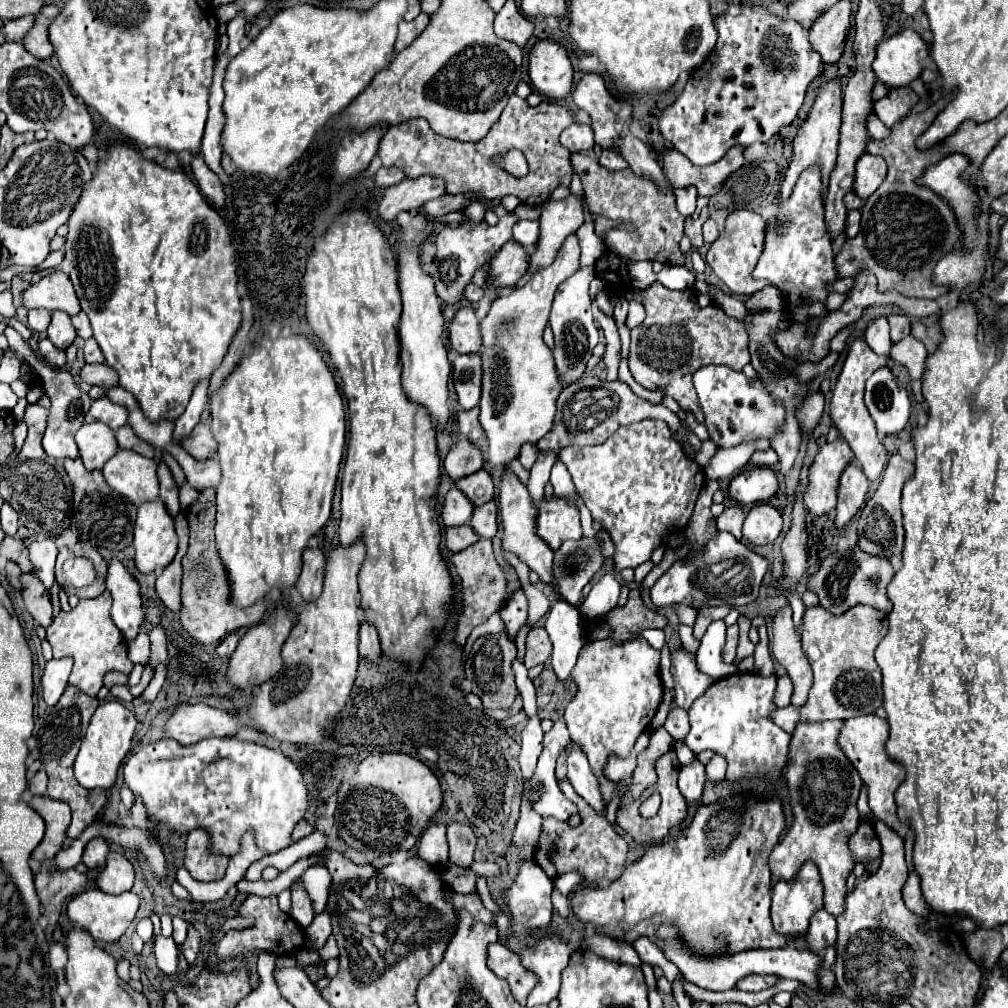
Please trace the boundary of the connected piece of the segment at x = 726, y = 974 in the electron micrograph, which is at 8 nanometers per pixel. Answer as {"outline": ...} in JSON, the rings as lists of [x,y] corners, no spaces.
{"outline":[[[661,927],[657,931],[657,941],[655,945],[659,949],[663,949],[665,957],[675,963],[679,967],[679,971],[685,975],[687,981],[703,987],[703,989],[711,989],[711,991],[729,991],[737,985],[737,981],[741,981],[747,975],[777,975],[783,979],[795,979],[811,989],[819,989],[817,987],[817,969],[821,965],[821,955],[811,953],[807,947],[781,947],[781,949],[751,949],[751,951],[743,951],[743,953],[735,953],[735,955],[727,955],[727,957],[715,957],[715,959],[705,959],[705,957],[697,957],[691,955],[685,945],[677,939],[677,931],[673,927]]]}

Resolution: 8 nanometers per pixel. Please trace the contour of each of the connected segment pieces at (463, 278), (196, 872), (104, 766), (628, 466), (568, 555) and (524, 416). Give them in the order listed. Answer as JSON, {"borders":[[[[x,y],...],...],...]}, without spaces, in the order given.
{"borders":[[[[519,205],[513,215],[501,217],[495,227],[487,225],[485,221],[475,223],[475,225],[459,225],[459,227],[449,227],[441,229],[435,237],[435,267],[439,271],[439,279],[447,283],[447,301],[445,303],[457,303],[463,295],[465,285],[471,281],[473,273],[489,261],[491,255],[495,255],[507,241],[511,241],[511,227],[519,219],[539,219],[541,207],[529,207],[529,205]]],[[[191,831],[185,845],[185,867],[199,881],[219,881],[225,877],[229,858],[211,855],[207,845],[209,837],[205,831]]],[[[107,701],[103,705],[99,705],[97,711],[93,713],[91,725],[87,727],[79,755],[75,759],[77,781],[81,785],[87,785],[89,789],[93,789],[93,787],[111,789],[117,779],[119,765],[131,749],[131,739],[135,735],[135,729],[137,729],[137,717],[125,705],[121,705],[119,701]]],[[[643,419],[639,423],[627,425],[613,433],[603,445],[591,447],[565,447],[559,451],[559,461],[563,461],[573,477],[573,483],[581,491],[585,505],[589,507],[593,521],[599,521],[603,529],[609,531],[615,543],[615,573],[627,567],[637,567],[651,559],[653,551],[663,543],[665,535],[679,533],[689,523],[697,495],[705,485],[703,469],[685,455],[681,445],[671,435],[665,421]]],[[[581,537],[579,541],[565,541],[559,551],[555,551],[553,573],[559,593],[573,607],[581,605],[583,587],[591,581],[595,571],[603,563],[597,539]]],[[[571,235],[565,239],[563,247],[559,249],[559,255],[553,261],[553,265],[537,271],[523,287],[513,287],[509,291],[503,291],[493,301],[489,313],[481,321],[483,393],[481,393],[481,403],[479,403],[479,407],[481,407],[479,421],[481,421],[487,441],[489,441],[489,449],[485,453],[485,461],[487,461],[489,469],[503,467],[507,461],[517,459],[523,443],[527,443],[527,441],[537,443],[553,427],[555,405],[557,405],[561,387],[559,387],[557,373],[555,373],[555,357],[551,357],[551,349],[543,341],[543,331],[549,323],[549,309],[551,309],[555,289],[559,287],[561,281],[571,277],[577,269],[579,269],[579,243],[577,243],[577,237]]]]}

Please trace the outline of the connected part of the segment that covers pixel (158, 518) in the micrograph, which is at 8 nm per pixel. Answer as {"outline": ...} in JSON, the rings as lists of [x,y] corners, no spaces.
{"outline":[[[161,499],[143,503],[135,521],[135,565],[141,573],[155,573],[167,567],[177,553],[177,535]]]}

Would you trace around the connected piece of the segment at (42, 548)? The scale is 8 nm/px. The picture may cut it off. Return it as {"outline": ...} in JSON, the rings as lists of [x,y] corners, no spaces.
{"outline":[[[51,539],[33,541],[29,545],[31,563],[35,565],[37,577],[43,581],[47,589],[55,585],[55,559],[57,559],[57,545]]]}

